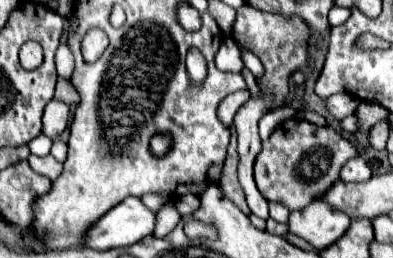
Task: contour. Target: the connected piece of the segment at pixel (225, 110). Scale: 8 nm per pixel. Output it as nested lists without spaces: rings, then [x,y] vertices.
[[[249,90],[229,94],[229,96],[219,104],[219,110],[217,110],[219,120],[221,120],[227,128],[231,128],[231,126],[233,126],[233,118],[235,118],[237,110],[239,110],[247,100],[249,100]]]

